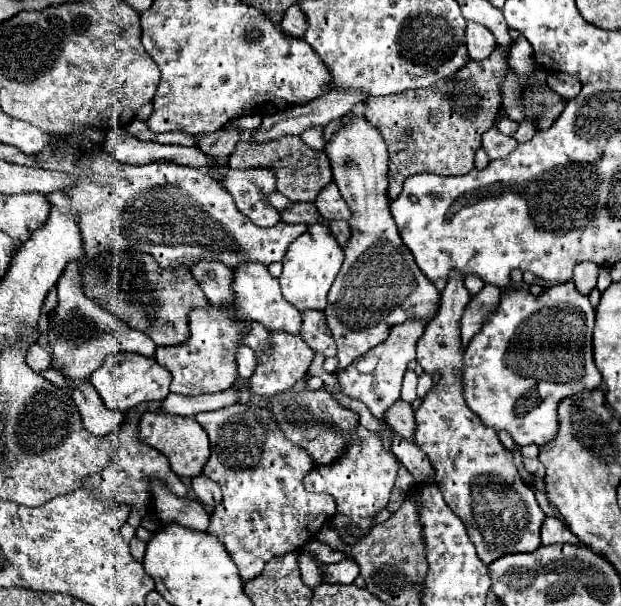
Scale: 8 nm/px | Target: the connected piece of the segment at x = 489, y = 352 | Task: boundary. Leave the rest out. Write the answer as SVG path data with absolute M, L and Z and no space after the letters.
M573 282L545 286L539 296L527 290L507 292L495 314L491 314L481 332L473 336L465 350L463 384L467 406L495 430L507 430L517 446L547 444L557 432L557 404L561 398L577 394L577 390L593 390L601 384L601 374L593 364L591 334L595 326L595 308L589 296L575 290Z

